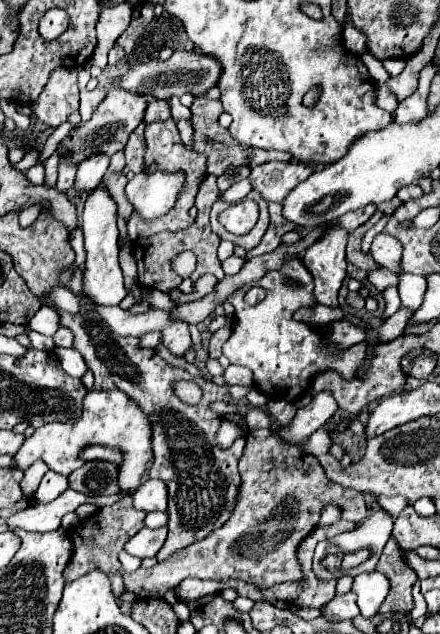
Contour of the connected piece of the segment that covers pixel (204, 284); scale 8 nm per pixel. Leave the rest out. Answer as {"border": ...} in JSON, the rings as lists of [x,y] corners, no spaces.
{"border":[[[204,274],[202,278],[198,278],[198,280],[194,282],[194,292],[182,294],[182,292],[178,292],[178,290],[172,290],[170,296],[176,298],[180,304],[184,304],[184,302],[194,302],[194,300],[200,300],[200,298],[204,298],[206,294],[210,294],[210,292],[214,290],[216,282],[218,282],[218,280],[216,280],[212,274]]]}

